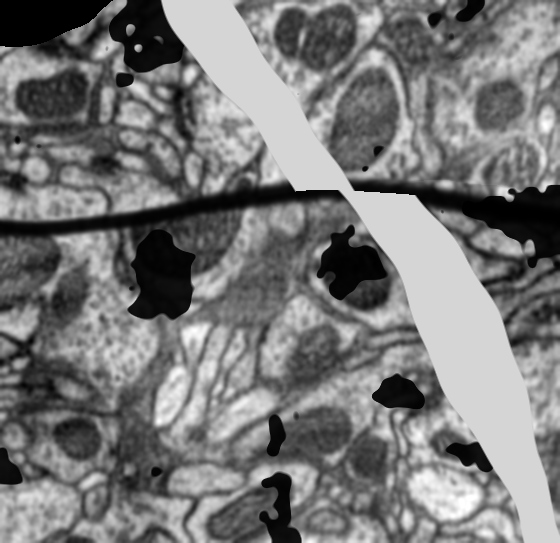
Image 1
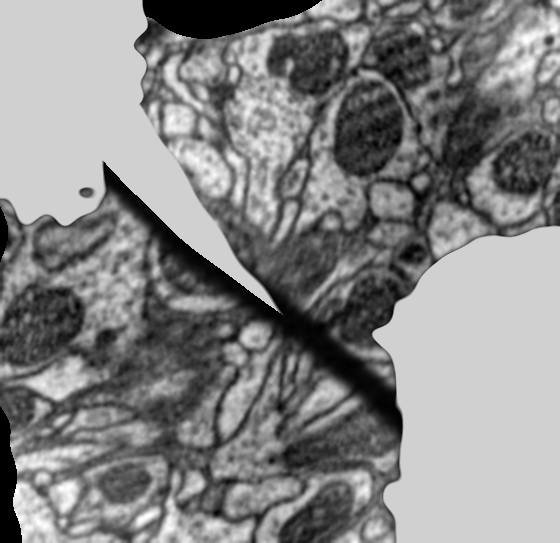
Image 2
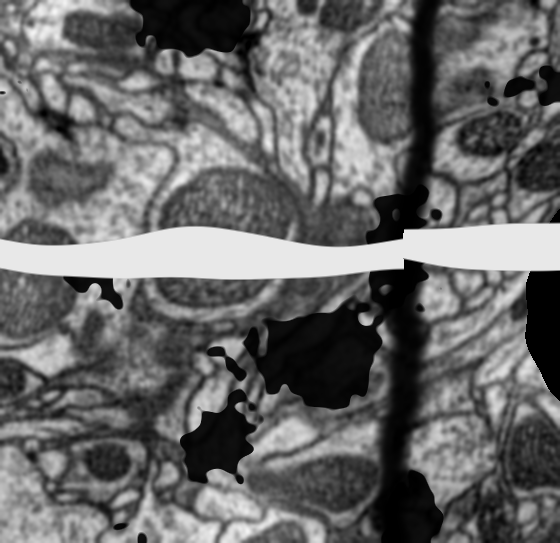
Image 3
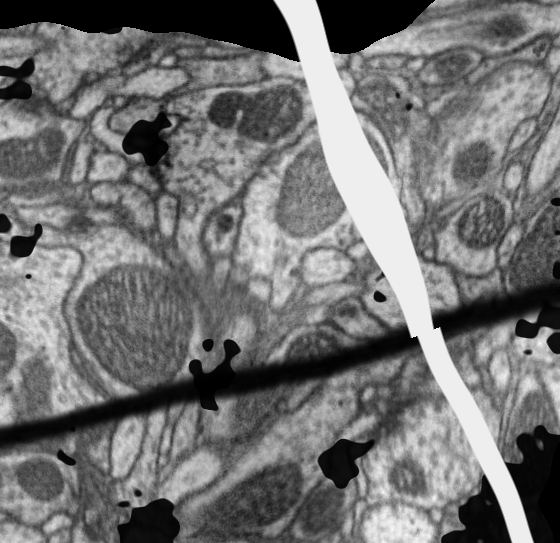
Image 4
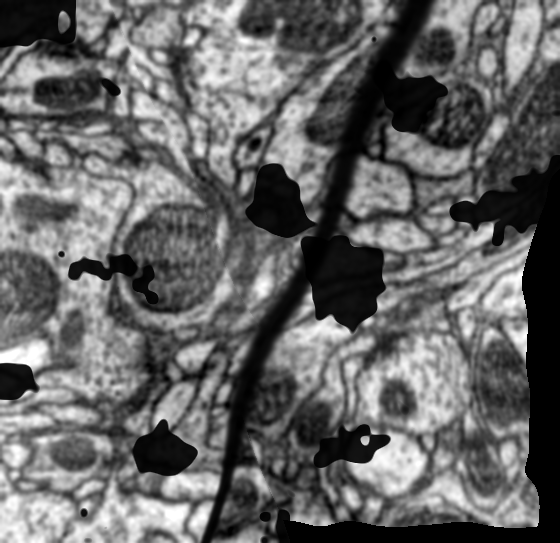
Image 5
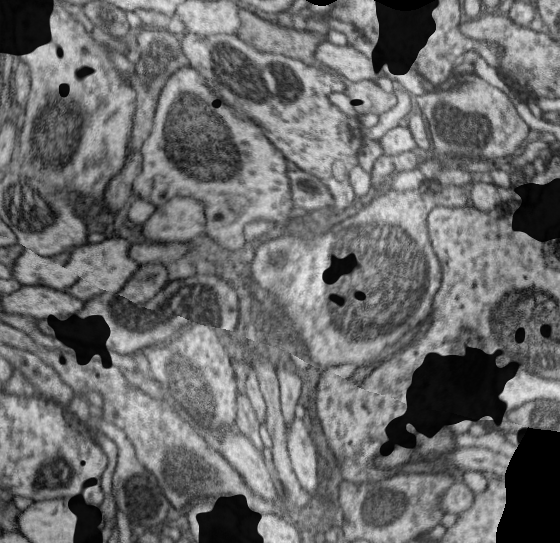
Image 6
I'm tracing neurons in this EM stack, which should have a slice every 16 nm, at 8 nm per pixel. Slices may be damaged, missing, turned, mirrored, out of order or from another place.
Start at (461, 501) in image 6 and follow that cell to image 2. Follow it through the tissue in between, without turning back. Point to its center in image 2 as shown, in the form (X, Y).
(66, 493)

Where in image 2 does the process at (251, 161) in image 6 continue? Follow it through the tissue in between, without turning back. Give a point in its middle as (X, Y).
(368, 135)

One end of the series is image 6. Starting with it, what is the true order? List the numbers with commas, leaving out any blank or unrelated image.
6, 1, 4, 5, 3, 2

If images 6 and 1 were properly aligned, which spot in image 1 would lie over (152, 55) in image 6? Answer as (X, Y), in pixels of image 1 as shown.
(416, 36)

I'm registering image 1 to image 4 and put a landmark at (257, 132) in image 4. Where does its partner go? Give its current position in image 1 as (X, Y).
(315, 61)

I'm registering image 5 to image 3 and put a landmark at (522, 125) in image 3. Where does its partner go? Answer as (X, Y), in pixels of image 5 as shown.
(485, 104)

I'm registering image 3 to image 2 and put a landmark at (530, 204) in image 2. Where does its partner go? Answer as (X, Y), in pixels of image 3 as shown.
(493, 165)

